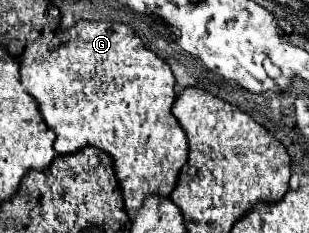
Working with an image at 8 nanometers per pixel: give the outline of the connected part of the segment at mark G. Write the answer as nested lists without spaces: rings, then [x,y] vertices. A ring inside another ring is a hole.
[[[77,21],[73,27],[61,31],[53,31],[53,33],[41,33],[37,39],[31,37],[25,45],[25,51],[21,53],[21,65],[19,65],[19,73],[21,73],[21,83],[23,87],[27,89],[29,95],[33,95],[39,103],[39,111],[45,119],[45,123],[55,131],[57,139],[55,139],[55,151],[61,153],[61,155],[67,155],[67,153],[75,153],[79,151],[81,147],[97,147],[97,149],[103,149],[107,151],[111,157],[113,157],[113,163],[115,163],[115,173],[117,173],[117,179],[119,179],[119,187],[121,187],[121,193],[123,193],[123,199],[125,199],[125,207],[127,211],[137,211],[143,203],[143,199],[147,195],[171,195],[175,183],[177,183],[177,175],[181,171],[181,167],[187,163],[187,137],[185,137],[185,131],[181,129],[179,121],[171,115],[171,105],[175,101],[175,77],[173,77],[173,71],[171,67],[159,57],[155,55],[153,51],[149,51],[143,41],[127,27],[127,25],[117,25],[117,23],[101,23],[101,21]]]

